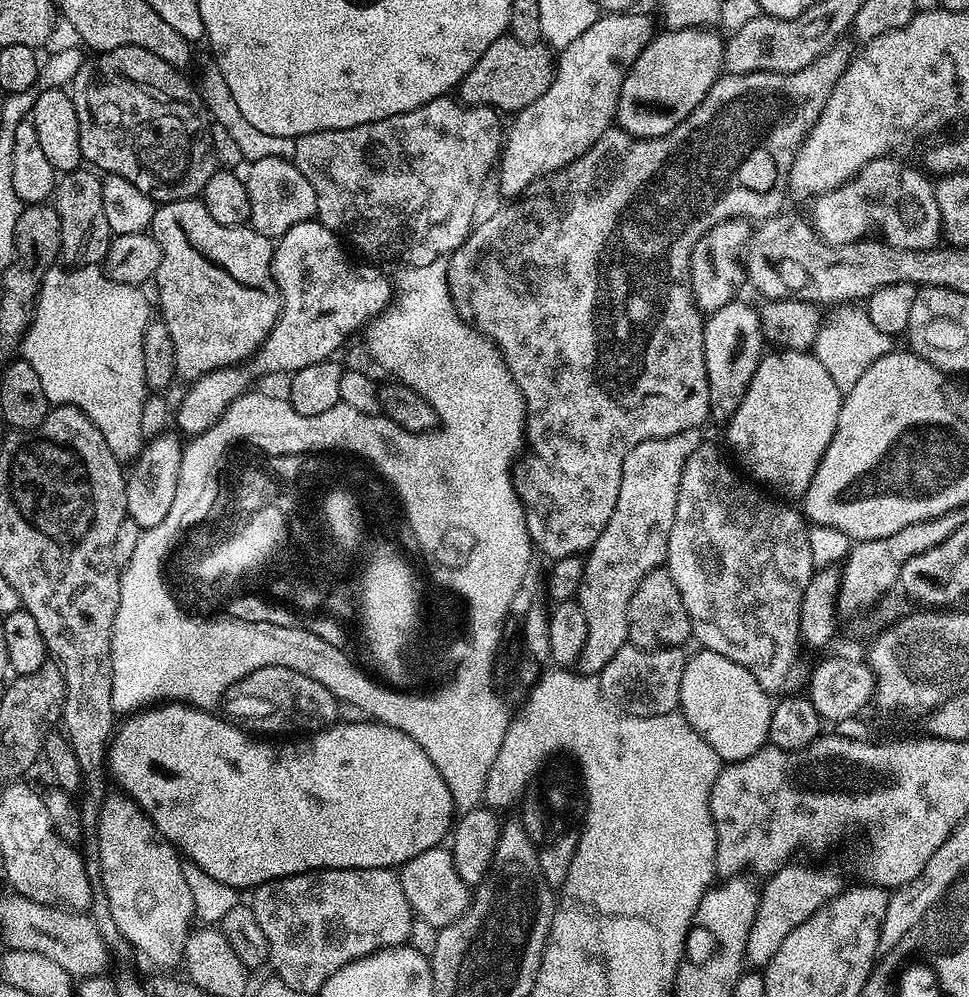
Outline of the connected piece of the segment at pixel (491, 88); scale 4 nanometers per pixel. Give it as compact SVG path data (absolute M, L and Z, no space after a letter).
M505 34L499 36L488 47L486 54L482 54L482 58L478 58L478 62L474 62L474 66L464 75L458 85L458 96L469 106L485 104L487 108L495 108L501 114L515 114L530 102L542 98L542 94L550 90L550 82L555 75L553 49L543 43L523 44L511 34Z

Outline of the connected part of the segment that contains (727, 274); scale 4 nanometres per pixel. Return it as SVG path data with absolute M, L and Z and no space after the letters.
M743 218L727 220L725 224L711 228L698 242L698 246L694 246L690 254L690 286L701 313L711 314L722 310L722 306L732 303L741 295L740 287L746 284L742 257L753 231L753 225Z

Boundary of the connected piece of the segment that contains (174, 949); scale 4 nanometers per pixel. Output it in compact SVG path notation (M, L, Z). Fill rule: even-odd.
M123 794L105 795L94 835L100 851L99 887L103 888L110 902L110 914L114 914L118 930L135 951L137 948L150 963L160 967L157 969L175 969L172 967L179 965L184 959L184 947L188 934L194 927L196 914L194 898L186 887L186 874L180 853L157 830L154 822L145 816L144 811L130 797Z

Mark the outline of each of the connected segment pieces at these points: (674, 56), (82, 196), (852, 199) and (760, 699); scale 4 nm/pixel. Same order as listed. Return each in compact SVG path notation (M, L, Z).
M687 28L681 32L664 30L661 33L661 36L659 33L644 47L642 54L628 71L628 77L624 80L620 91L620 101L616 107L615 123L630 135L640 137L641 140L670 134L674 126L681 124L708 97L708 91L722 75L726 44L722 36L720 40L719 31Z
M84 166L76 168L73 172L63 173L56 181L54 206L58 210L58 222L62 222L59 259L65 265L91 268L103 261L114 235L110 230L110 222L106 222L106 209L102 206L103 185L103 179L95 171Z
M890 156L872 160L852 180L815 197L810 204L810 223L818 235L828 244L853 244L856 240L866 240L875 234L890 246L898 246L902 250L926 250L937 247L941 243L942 233L933 181L928 181L928 176L920 168L921 173L916 168L903 168L900 162L899 159Z
M701 647L687 657L682 670L682 690L680 691L680 715L690 722L690 726L718 754L721 761L745 760L750 758L759 748L768 744L770 730L770 714L772 713L773 697L762 686L758 686L758 678L746 670L746 666L738 666L738 662L730 662L730 658L722 658L722 654Z

